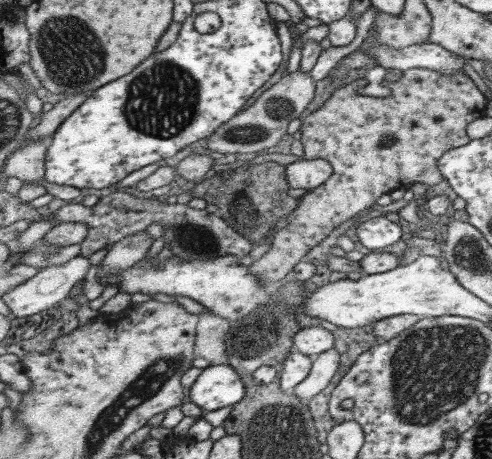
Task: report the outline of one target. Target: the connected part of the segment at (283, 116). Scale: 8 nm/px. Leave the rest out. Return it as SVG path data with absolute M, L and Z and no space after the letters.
M296 69L280 77L273 86L262 92L250 107L236 113L207 136L207 148L222 154L256 154L267 152L282 138L286 126L298 117L314 95L315 82L308 71Z

